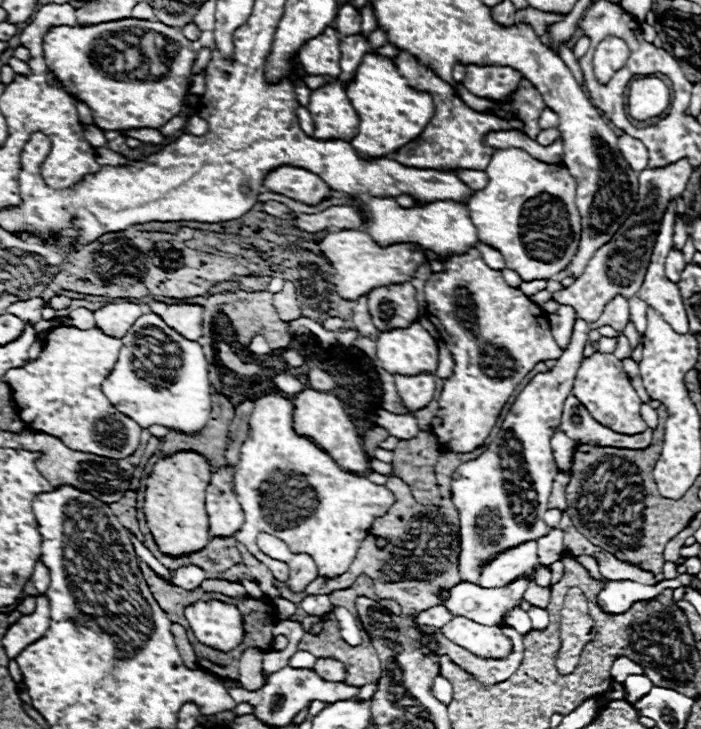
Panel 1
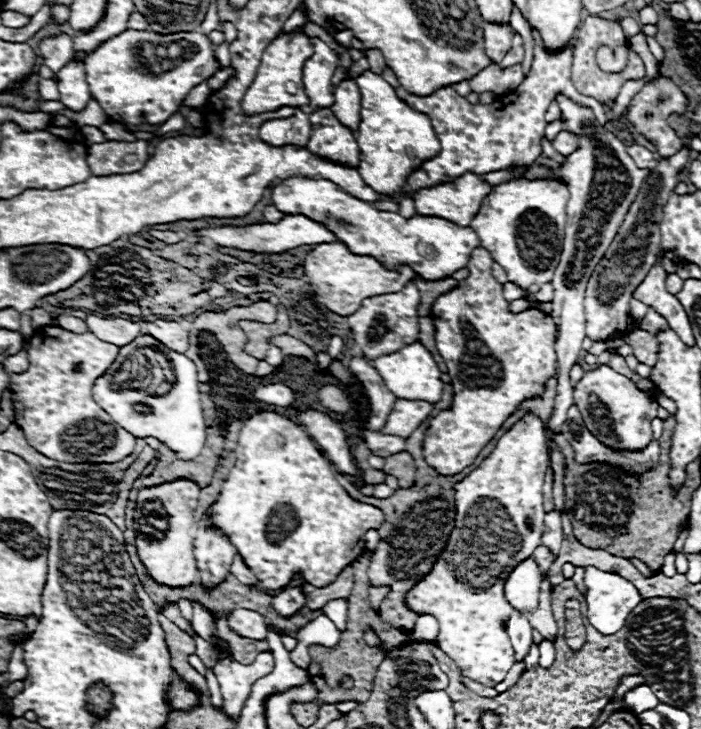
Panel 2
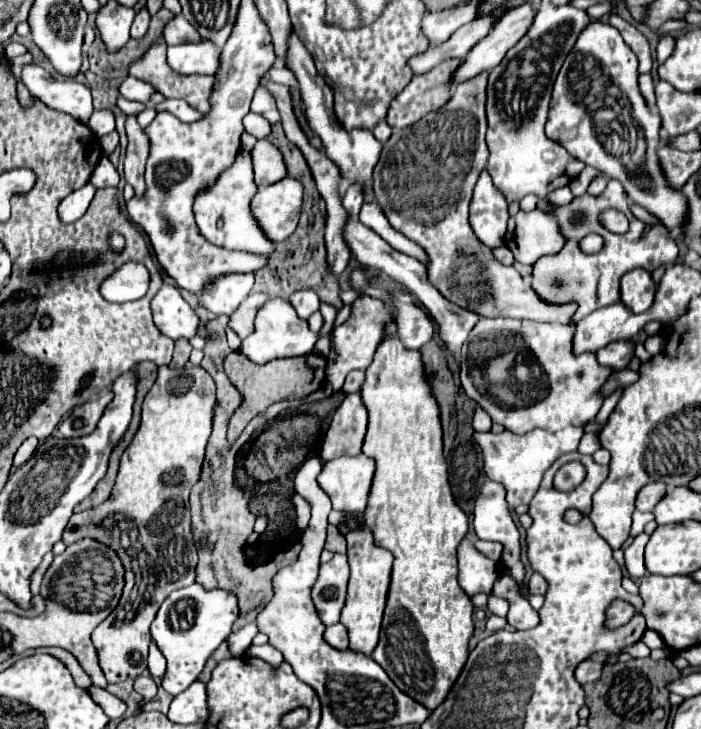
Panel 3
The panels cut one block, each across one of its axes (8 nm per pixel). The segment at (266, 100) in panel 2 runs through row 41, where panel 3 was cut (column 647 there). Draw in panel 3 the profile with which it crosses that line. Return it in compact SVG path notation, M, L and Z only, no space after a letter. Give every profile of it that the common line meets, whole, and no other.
M636 268L634 272L628 272L626 276L622 276L620 300L630 312L634 314L646 312L654 302L654 292L656 292L656 286L650 274L642 272L642 268Z

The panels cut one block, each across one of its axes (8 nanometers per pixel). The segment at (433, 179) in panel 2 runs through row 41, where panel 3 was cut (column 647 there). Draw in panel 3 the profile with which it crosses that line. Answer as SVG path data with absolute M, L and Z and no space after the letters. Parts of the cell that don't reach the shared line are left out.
M642 532L642 534L638 534L638 536L632 540L632 544L624 550L626 570L628 570L628 574L630 574L632 578L642 578L642 576L646 574L642 554L644 554L644 546L646 546L648 538L650 538L650 536L648 536L646 532Z

